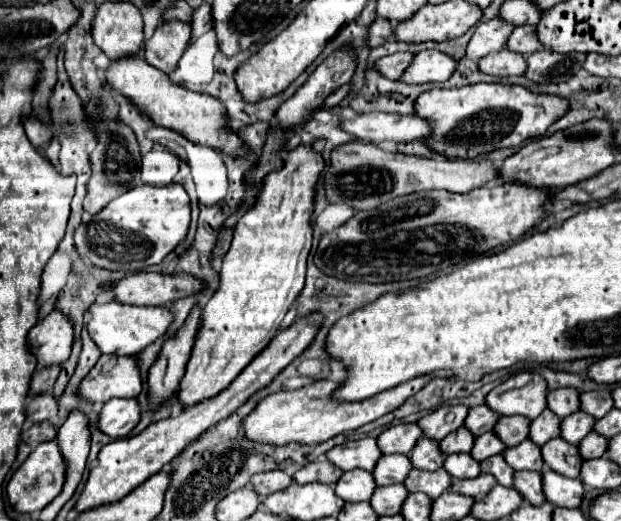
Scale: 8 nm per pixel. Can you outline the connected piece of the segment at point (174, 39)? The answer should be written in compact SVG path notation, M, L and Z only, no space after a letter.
M168 20L166 24L160 24L154 36L146 40L146 62L162 72L174 70L186 50L190 32L190 24L182 20Z

